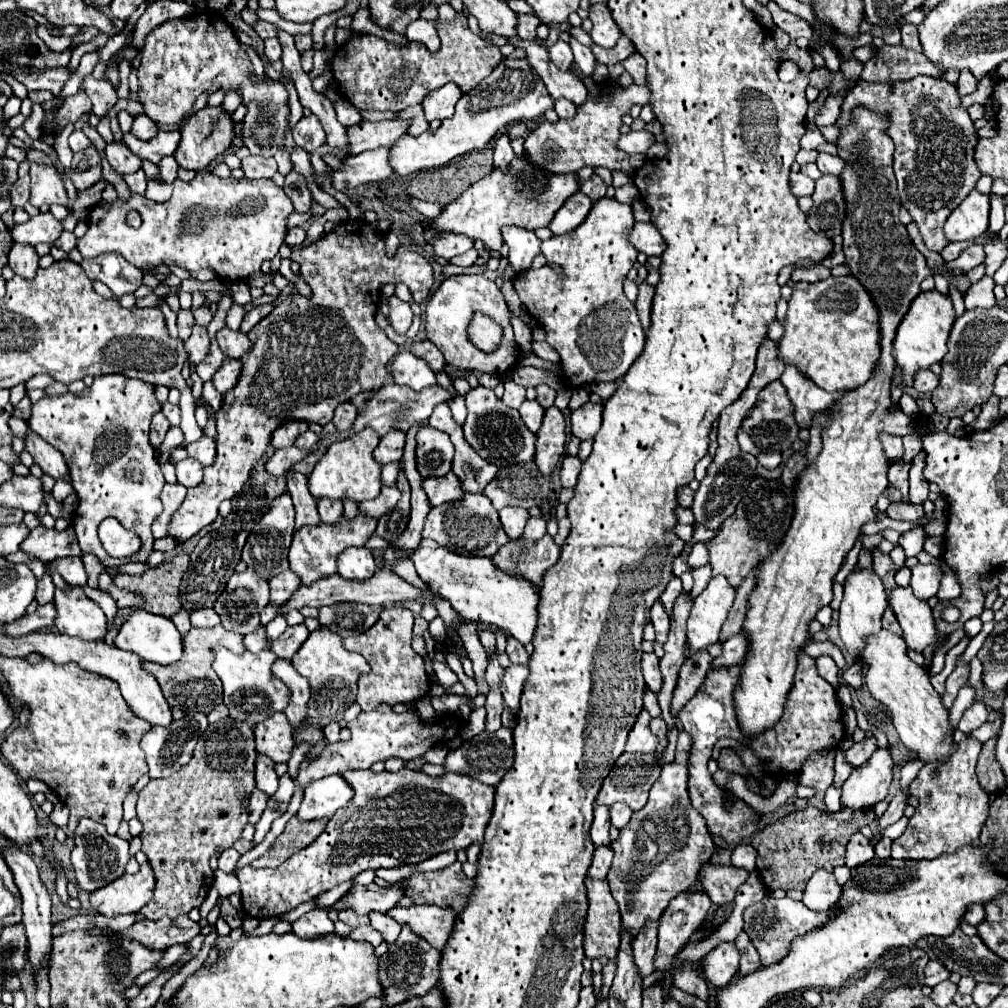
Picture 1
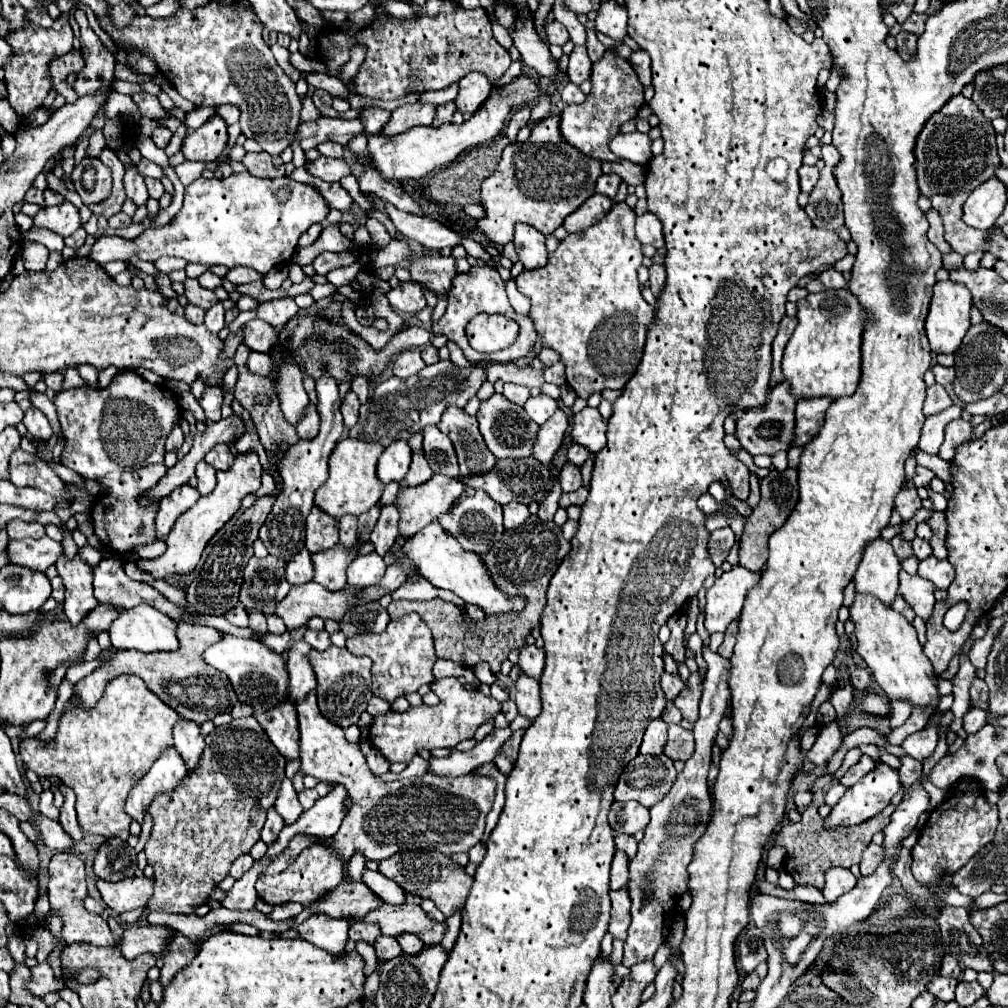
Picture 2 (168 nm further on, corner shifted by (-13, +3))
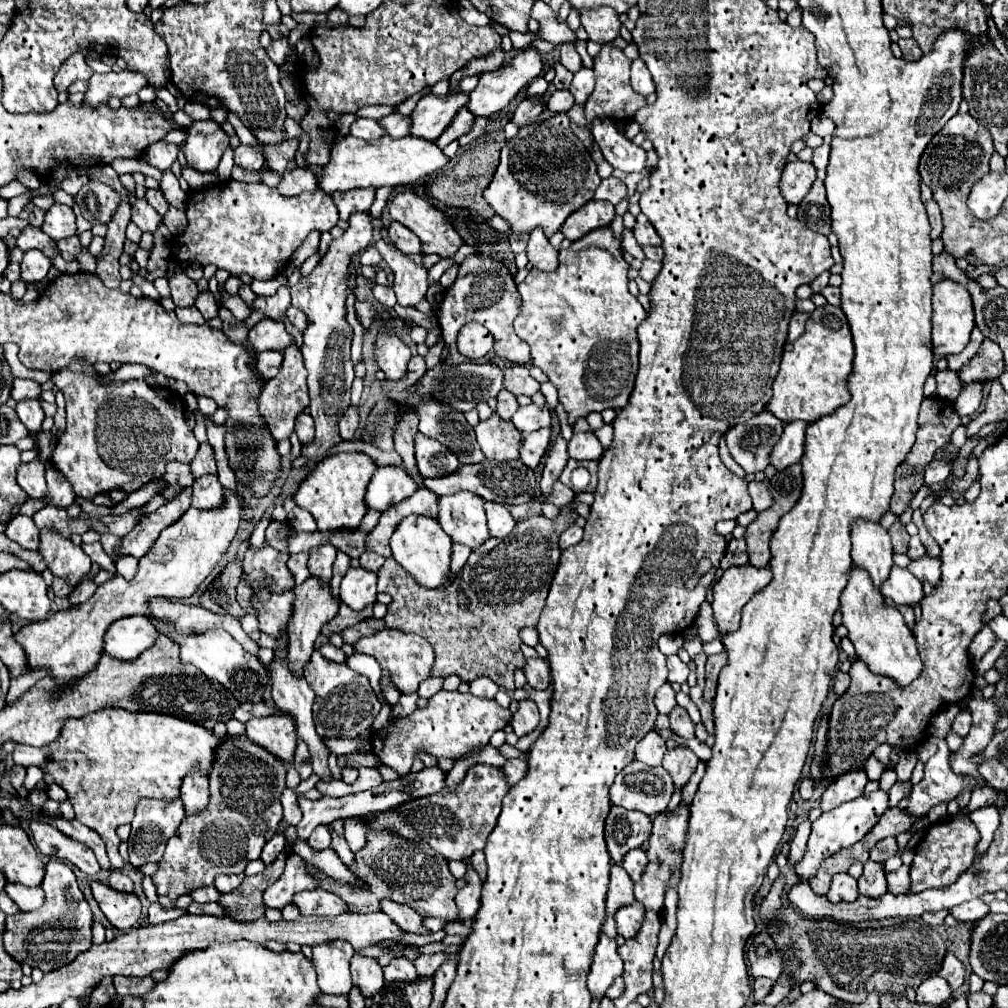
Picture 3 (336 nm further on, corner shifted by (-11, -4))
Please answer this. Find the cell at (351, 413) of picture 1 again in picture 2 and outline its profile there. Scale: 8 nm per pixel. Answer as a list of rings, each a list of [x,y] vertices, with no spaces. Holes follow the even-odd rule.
[[[349,390],[343,398],[343,404],[341,404],[341,412],[343,412],[343,418],[345,418],[345,426],[351,428],[355,422],[357,422],[357,416],[359,416],[359,398],[353,390]]]

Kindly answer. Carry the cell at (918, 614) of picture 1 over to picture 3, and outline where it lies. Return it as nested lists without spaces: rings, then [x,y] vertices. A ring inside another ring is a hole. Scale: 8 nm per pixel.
[[[893,565],[889,579],[881,587],[881,593],[885,597],[891,597],[897,605],[905,607],[919,607],[921,599],[925,597],[921,581],[913,577],[907,569],[901,569],[897,565]]]

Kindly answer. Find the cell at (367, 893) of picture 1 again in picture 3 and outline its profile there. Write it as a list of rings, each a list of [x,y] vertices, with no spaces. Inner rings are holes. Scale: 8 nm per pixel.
[[[325,889],[301,891],[293,897],[293,903],[299,905],[301,915],[317,915],[317,917],[333,917],[349,911],[349,905],[335,893]]]

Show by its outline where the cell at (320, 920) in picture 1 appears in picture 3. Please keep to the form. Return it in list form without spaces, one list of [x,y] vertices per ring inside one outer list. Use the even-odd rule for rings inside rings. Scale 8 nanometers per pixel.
[[[335,939],[329,943],[319,943],[313,947],[313,963],[317,969],[317,981],[323,993],[331,995],[347,995],[353,987],[349,973],[349,959],[353,955],[353,947],[343,939]]]

